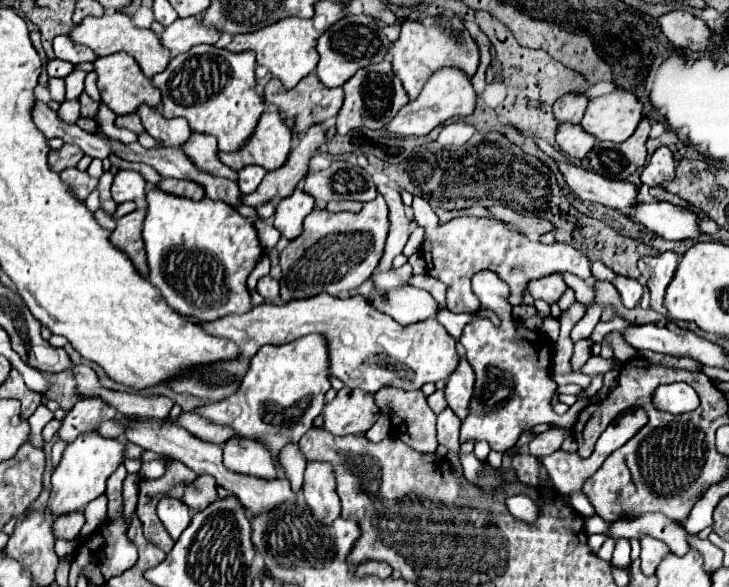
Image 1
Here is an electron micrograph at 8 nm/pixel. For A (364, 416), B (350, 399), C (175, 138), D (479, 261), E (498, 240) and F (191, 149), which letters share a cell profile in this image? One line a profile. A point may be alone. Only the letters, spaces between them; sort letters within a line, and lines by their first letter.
A B
C
D E
F

